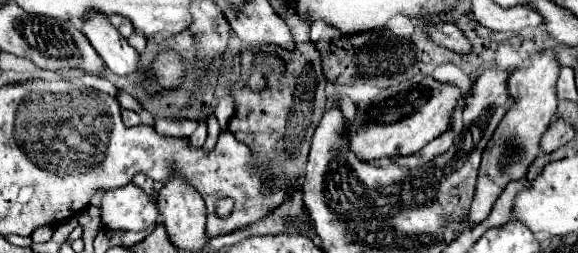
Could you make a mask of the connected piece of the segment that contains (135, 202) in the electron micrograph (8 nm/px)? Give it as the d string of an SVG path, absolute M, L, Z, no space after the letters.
M132 182L106 190L100 202L102 224L106 230L144 230L158 220L154 198L156 196L146 196L146 192Z

